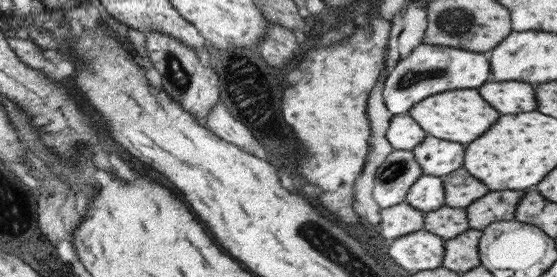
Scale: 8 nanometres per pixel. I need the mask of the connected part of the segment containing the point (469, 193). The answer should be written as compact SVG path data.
M462 168L442 175L441 182L444 190L444 205L450 208L464 208L488 192L484 184L468 176L468 172L464 172Z

